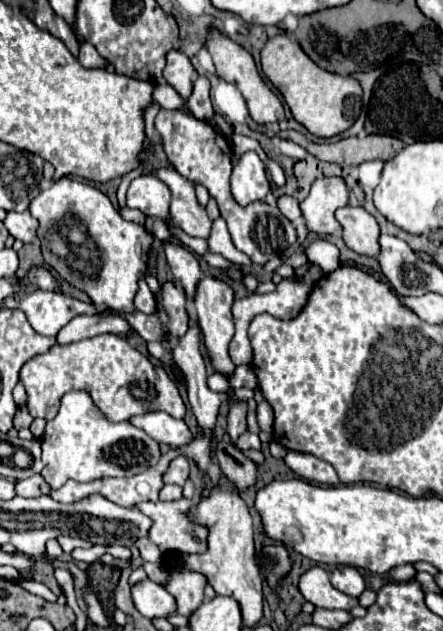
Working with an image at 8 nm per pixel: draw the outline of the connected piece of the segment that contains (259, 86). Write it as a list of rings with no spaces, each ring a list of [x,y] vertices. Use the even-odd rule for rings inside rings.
[[[211,31],[209,33],[209,39],[207,39],[207,49],[213,57],[213,63],[215,63],[215,69],[217,69],[217,75],[229,83],[233,83],[241,95],[245,97],[245,103],[247,103],[247,109],[249,109],[249,115],[255,123],[259,125],[265,125],[265,123],[275,123],[275,121],[281,121],[285,117],[283,113],[283,105],[281,101],[277,99],[277,95],[265,85],[265,81],[261,79],[257,67],[255,67],[255,61],[251,57],[249,51],[245,51],[241,45],[237,45],[235,41],[231,41],[229,37],[221,35],[219,31]]]

